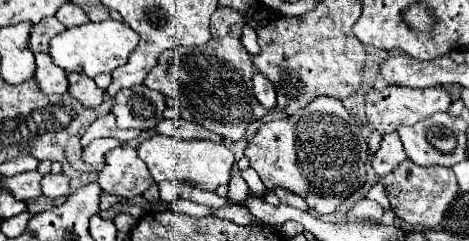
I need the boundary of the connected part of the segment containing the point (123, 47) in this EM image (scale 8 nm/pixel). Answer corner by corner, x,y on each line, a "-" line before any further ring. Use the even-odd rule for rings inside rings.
99,21
99,23
85,23
77,27
69,27
61,35
55,35
49,41
49,55
53,63
65,71
85,73
89,77
97,77
101,73
111,73
117,67
125,65
133,47
137,47
139,35
123,21

